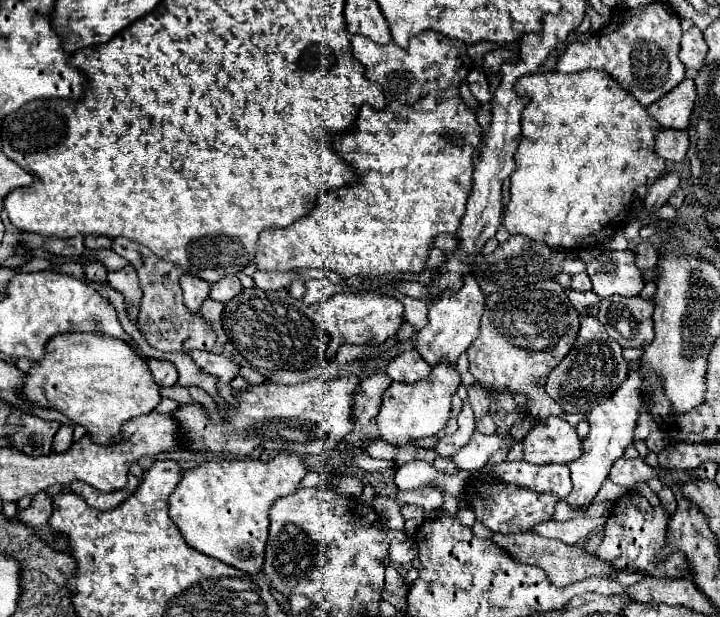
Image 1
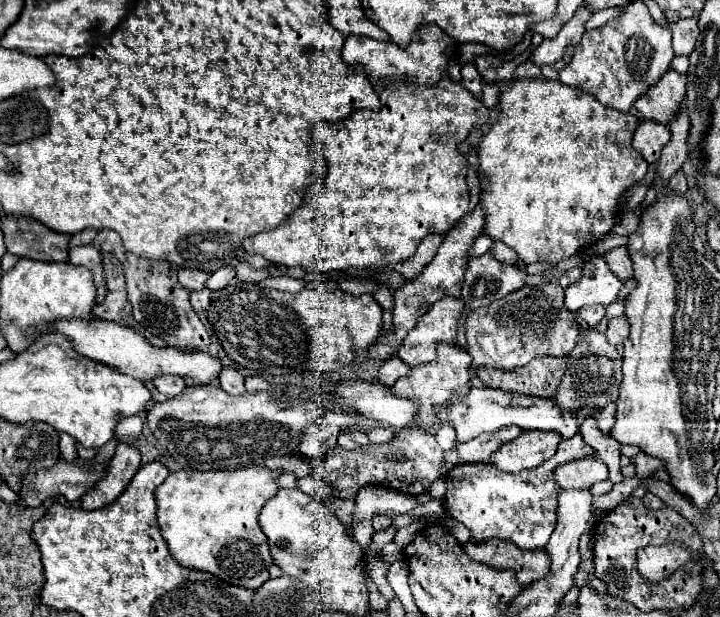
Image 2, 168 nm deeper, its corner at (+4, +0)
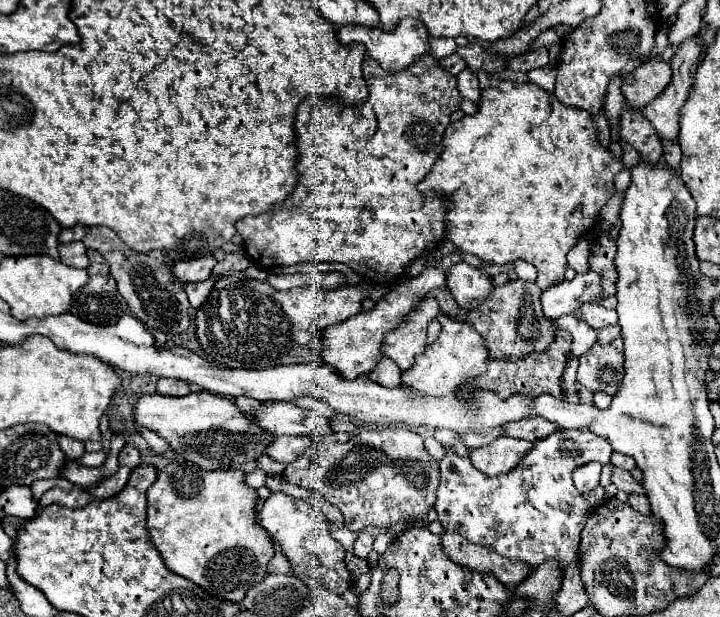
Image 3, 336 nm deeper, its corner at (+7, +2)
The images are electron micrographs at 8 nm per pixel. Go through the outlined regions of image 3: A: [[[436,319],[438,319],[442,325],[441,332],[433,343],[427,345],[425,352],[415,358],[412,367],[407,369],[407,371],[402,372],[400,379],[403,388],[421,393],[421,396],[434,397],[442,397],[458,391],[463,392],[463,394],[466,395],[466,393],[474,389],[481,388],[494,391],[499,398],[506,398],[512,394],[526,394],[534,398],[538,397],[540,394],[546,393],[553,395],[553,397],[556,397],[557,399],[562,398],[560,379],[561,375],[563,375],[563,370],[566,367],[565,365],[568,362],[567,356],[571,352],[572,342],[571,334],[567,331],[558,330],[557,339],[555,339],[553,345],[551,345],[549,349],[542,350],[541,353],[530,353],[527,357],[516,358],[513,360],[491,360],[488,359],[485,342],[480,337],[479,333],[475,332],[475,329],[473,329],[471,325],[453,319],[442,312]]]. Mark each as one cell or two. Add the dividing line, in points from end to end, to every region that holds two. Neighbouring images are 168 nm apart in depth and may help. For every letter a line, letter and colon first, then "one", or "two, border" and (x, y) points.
A: two, border (488, 359), (485, 371), (467, 381), (459, 390)

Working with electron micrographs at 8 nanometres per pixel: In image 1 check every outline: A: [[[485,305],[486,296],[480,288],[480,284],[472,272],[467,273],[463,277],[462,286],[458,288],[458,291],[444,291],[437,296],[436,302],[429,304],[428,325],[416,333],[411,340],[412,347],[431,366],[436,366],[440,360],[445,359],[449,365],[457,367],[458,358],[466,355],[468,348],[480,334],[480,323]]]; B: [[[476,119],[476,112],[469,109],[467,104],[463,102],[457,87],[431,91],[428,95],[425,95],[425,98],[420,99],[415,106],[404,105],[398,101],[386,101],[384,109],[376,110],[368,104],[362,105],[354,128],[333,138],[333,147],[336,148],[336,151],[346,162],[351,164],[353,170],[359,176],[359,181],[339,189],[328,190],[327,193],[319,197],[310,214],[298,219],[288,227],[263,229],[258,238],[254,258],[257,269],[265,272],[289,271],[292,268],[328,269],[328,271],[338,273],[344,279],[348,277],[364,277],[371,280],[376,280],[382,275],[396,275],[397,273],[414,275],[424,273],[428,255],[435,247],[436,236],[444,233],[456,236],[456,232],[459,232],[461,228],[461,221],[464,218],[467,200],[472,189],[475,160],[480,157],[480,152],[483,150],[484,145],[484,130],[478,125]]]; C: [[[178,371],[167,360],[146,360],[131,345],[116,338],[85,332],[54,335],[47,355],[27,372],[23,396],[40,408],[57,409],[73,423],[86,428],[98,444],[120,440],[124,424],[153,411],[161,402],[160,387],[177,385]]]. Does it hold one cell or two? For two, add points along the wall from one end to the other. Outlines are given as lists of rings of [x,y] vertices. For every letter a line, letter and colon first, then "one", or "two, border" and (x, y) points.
A: one
B: one
C: two, border (145, 360), (145, 365), (152, 378), (161, 386)

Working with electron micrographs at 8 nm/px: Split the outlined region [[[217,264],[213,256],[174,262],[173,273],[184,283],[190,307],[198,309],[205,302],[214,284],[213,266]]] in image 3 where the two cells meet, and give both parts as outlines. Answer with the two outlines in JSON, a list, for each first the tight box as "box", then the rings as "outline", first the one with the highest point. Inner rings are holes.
[{"box":[173,256,217,284],"outline":[[[213,256],[191,259],[189,261],[181,260],[174,262],[173,273],[177,280],[184,284],[198,283],[212,278],[213,266],[217,264]]]},{"box":[184,278,214,309],"outline":[[[209,278],[206,279],[206,281],[201,281],[198,283],[184,284],[185,293],[190,303],[190,307],[194,307],[196,309],[201,307],[207,296],[209,296],[209,292],[211,292],[214,280],[214,278]]]}]

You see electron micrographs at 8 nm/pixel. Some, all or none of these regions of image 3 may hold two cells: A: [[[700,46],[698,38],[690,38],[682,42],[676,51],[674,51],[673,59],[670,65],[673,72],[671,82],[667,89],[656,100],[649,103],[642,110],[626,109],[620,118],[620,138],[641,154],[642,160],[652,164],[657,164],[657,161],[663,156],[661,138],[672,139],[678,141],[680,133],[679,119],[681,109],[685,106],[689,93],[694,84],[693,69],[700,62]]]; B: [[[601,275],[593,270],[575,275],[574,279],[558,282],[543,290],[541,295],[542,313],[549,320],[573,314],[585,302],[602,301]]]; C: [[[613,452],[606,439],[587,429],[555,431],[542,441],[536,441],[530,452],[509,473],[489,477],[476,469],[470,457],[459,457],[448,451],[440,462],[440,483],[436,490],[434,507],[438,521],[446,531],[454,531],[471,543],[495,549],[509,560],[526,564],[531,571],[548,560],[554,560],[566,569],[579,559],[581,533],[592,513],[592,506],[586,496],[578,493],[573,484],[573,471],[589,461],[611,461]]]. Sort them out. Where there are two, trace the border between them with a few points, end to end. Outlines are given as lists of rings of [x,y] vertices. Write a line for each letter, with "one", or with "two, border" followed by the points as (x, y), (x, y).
A: two, border (641, 110), (640, 112), (653, 125), (660, 138)
B: one
C: one

